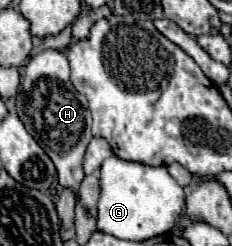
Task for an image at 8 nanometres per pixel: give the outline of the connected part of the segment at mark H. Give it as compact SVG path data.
M42 51L30 57L24 69L20 89L16 93L16 115L26 125L28 133L46 149L58 171L58 181L64 187L78 189L84 179L82 159L92 139L90 133L90 109L86 97L82 97L70 83L70 65L60 51Z

